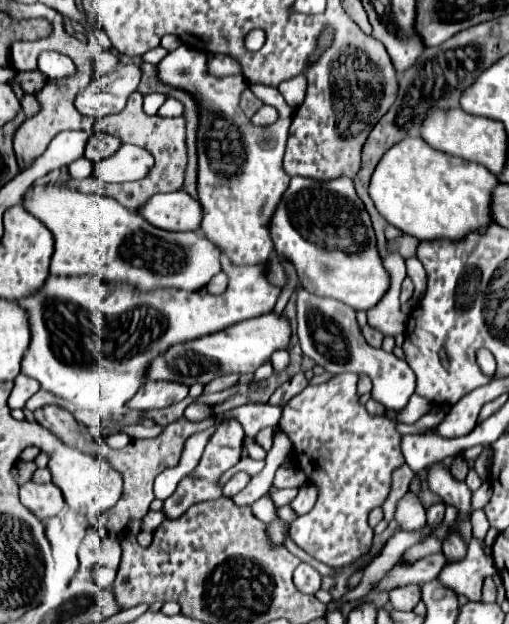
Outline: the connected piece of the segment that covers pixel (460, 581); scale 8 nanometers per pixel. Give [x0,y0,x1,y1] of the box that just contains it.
[439,539,493,601]

